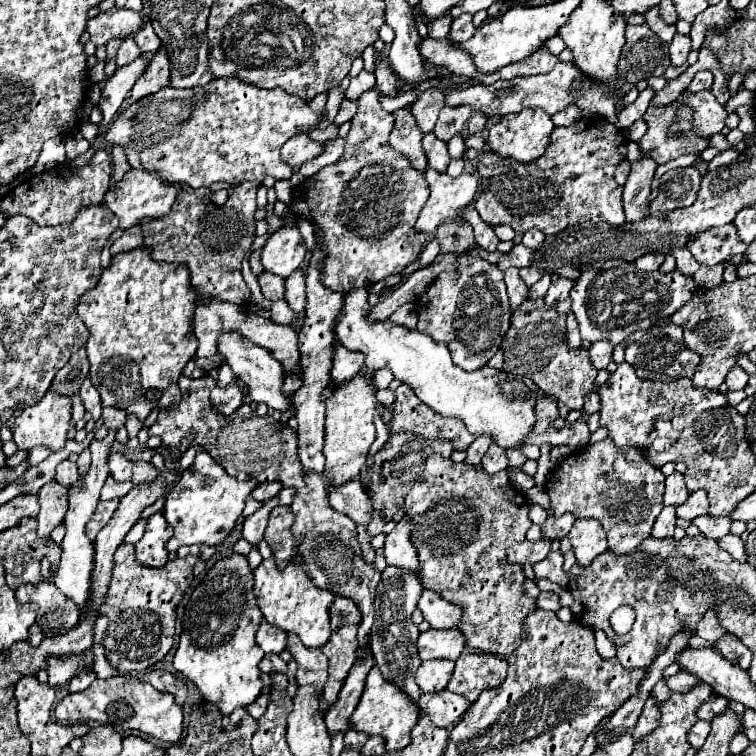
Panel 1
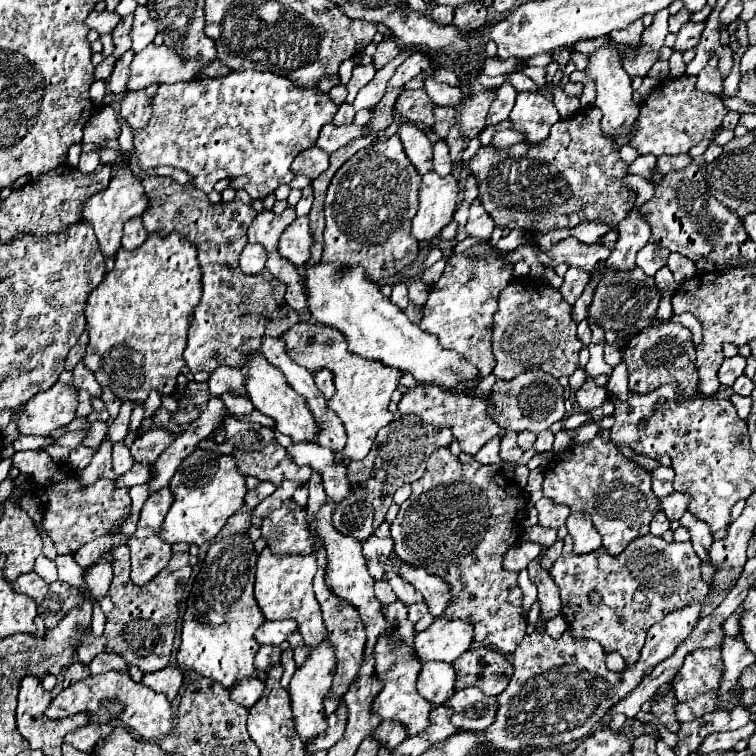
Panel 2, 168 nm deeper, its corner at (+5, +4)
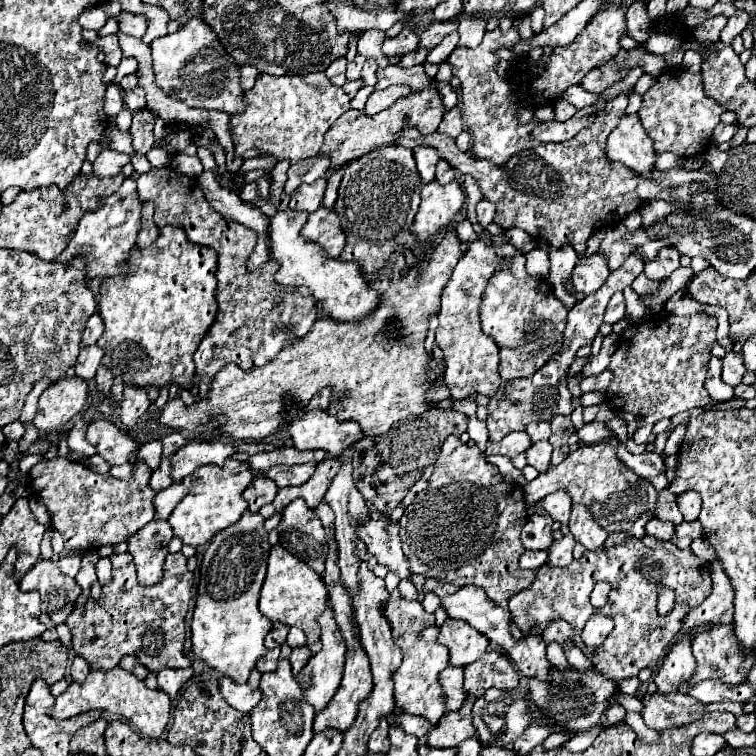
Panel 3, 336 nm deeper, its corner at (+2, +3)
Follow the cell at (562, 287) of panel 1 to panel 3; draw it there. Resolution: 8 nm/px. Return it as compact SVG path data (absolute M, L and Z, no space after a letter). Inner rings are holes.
M594 252L592 256L584 256L576 262L576 266L572 270L574 288L578 292L592 294L606 282L608 274L610 274L608 258L604 258L604 254Z

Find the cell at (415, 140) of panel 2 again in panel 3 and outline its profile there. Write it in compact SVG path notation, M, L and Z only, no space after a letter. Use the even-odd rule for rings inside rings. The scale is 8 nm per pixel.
M418 146L414 148L414 158L418 164L418 172L422 176L422 182L428 184L434 180L434 172L436 172L436 162L440 160L436 148L430 146Z

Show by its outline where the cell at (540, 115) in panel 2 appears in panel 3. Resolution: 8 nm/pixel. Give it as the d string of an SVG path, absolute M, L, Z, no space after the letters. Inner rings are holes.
M566 100L564 102L558 102L556 106L554 106L554 112L556 112L556 120L558 122L566 122L566 120L570 120L574 114L576 114L576 106L572 106L572 104L568 104Z

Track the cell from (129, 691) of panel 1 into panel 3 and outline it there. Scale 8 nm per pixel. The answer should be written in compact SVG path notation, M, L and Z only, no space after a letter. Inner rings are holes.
M112 668L108 672L92 670L82 684L72 682L66 688L66 692L60 694L56 698L56 702L48 708L48 716L66 720L66 718L72 718L82 712L96 710L96 708L100 708L116 718L126 720L146 738L160 738L160 734L164 732L168 718L170 718L170 698L162 690L146 688L146 684L142 680L138 680L134 674L126 672L124 668Z

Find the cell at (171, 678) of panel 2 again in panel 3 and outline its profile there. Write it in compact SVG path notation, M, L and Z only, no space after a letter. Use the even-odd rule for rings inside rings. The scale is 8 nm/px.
M164 668L158 672L158 686L162 692L166 692L172 700L176 698L178 690L192 678L192 668L186 670L174 670L174 668Z

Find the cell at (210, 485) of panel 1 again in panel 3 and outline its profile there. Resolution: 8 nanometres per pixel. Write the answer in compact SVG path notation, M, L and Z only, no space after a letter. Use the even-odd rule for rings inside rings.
M228 460L222 468L220 466L200 466L200 470L194 470L188 478L184 478L184 486L188 488L188 494L170 514L170 526L174 530L174 536L178 536L184 544L198 548L208 544L216 532L224 530L226 526L234 524L242 512L246 510L246 500L242 498L244 488L252 482L252 470L246 462Z

